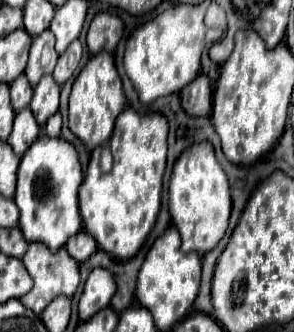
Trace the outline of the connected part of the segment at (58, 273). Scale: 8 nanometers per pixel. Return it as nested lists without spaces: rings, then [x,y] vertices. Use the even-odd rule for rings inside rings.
[[[30,243],[22,261],[24,261],[28,273],[34,277],[34,287],[32,287],[30,293],[20,297],[20,301],[28,309],[32,309],[36,315],[40,315],[48,307],[48,303],[52,299],[56,299],[58,295],[72,297],[76,293],[78,283],[80,283],[78,263],[74,263],[74,259],[70,259],[70,253],[64,247],[58,253],[50,253],[50,249],[46,249],[42,243]]]

